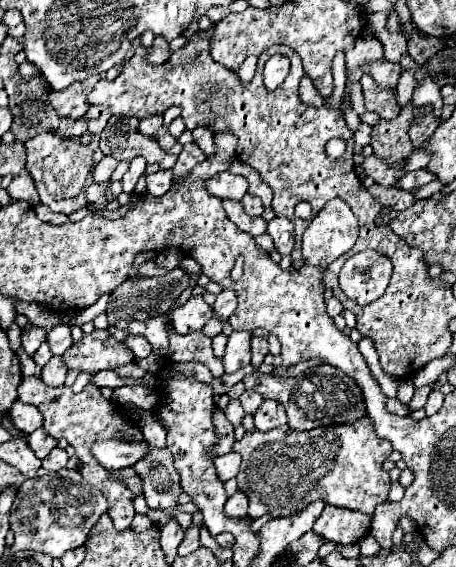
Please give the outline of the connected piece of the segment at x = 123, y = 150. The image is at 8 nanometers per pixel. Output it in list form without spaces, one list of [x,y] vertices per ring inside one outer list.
[[[113,115],[107,127],[101,131],[101,151],[117,161],[131,161],[133,157],[141,155],[147,159],[147,163],[159,163],[162,170],[172,169],[177,156],[163,151],[149,135],[141,135],[137,125],[139,119],[135,117]]]

